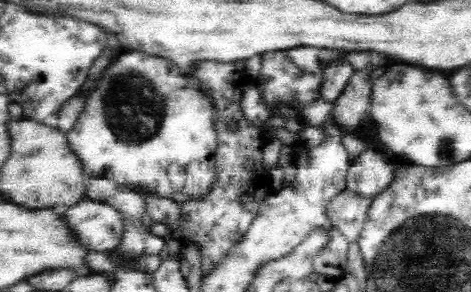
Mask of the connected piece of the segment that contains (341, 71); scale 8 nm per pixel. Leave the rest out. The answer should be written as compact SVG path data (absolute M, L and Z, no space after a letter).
M335 58L332 63L327 64L323 68L320 97L333 104L354 70L353 64L347 58Z

